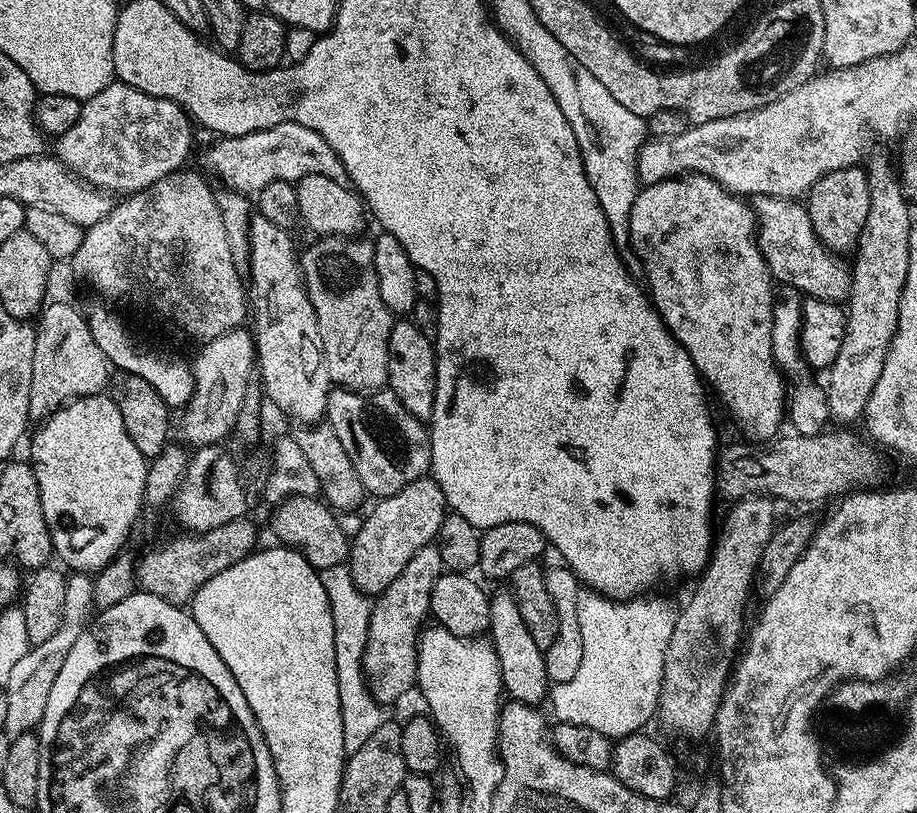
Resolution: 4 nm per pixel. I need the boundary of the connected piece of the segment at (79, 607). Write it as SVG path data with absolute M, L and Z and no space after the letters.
M77 571L71 575L66 579L66 606L62 614L62 626L58 626L58 630L54 630L46 642L29 647L26 654L18 656L18 663L14 665L14 670L10 670L10 682L2 690L6 694L6 722L2 725L2 732L9 738L39 729L46 702L50 699L50 689L54 687L54 678L58 678L58 670L62 670L62 662L66 662L70 646L78 642L84 629L94 619L93 577L89 573Z

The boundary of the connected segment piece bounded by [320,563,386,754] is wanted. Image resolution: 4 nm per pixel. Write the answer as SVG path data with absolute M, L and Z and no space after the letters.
M347 563L325 568L320 572L320 581L326 590L330 610L334 618L334 666L338 678L338 698L342 710L342 738L344 751L351 754L370 739L370 734L386 722L385 709L372 696L368 681L364 679L364 651L370 630L370 614L373 601L354 584Z

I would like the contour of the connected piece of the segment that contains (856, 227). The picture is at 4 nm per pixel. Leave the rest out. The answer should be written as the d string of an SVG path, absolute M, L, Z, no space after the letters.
M860 166L834 170L818 178L806 193L808 217L814 226L814 234L833 254L851 253L857 247L863 223L870 211L870 189L867 174Z

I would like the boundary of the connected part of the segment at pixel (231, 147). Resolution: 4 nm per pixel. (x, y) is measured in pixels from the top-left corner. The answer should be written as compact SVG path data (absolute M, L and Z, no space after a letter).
M283 122L270 129L247 133L244 136L229 136L217 139L217 144L208 152L208 164L216 171L225 189L243 194L255 194L269 182L301 180L310 174L322 174L334 178L334 182L348 184L346 166L322 134L295 122Z

